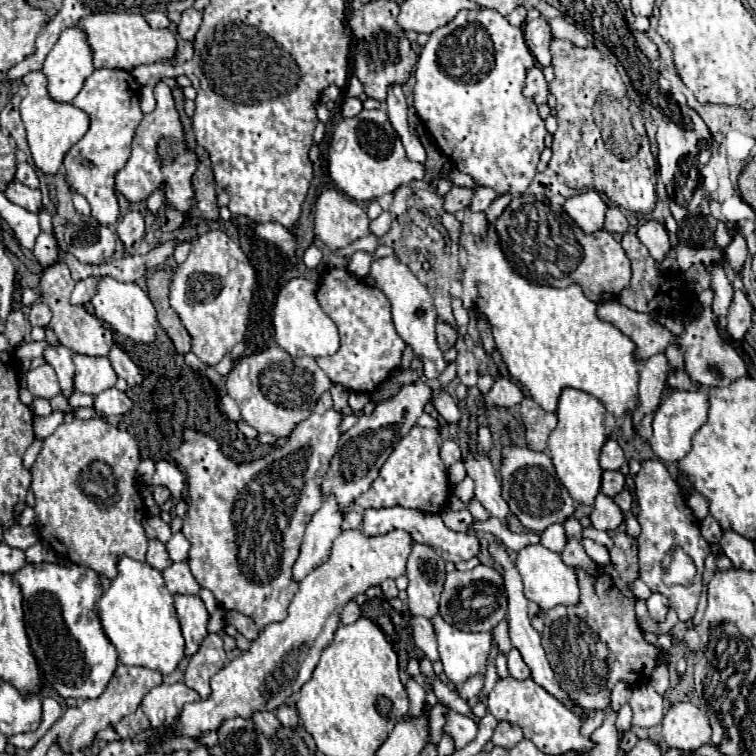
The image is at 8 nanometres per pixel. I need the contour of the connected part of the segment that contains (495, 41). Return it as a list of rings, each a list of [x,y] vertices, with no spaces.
[[[464,9],[448,25],[436,29],[420,51],[416,63],[414,107],[432,137],[434,145],[450,157],[462,173],[468,173],[476,185],[490,187],[498,195],[520,195],[536,175],[536,163],[544,149],[546,127],[538,115],[536,103],[522,95],[526,69],[534,65],[534,55],[526,47],[524,31],[512,27],[496,9]]]

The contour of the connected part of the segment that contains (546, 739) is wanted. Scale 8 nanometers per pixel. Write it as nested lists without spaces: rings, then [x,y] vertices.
[[[514,677],[498,679],[488,695],[488,711],[498,721],[512,721],[514,725],[520,725],[524,729],[524,737],[530,739],[542,753],[566,753],[572,749],[580,749],[580,753],[584,753],[584,749],[592,747],[592,741],[580,735],[582,719],[530,677],[522,681]]]

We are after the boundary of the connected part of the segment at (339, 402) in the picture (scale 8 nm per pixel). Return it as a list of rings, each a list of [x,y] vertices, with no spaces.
[[[334,383],[334,385],[332,385],[332,389],[330,389],[330,393],[332,393],[332,399],[334,399],[334,409],[338,409],[338,411],[346,409],[350,391],[348,391],[344,385],[340,385],[340,383]]]

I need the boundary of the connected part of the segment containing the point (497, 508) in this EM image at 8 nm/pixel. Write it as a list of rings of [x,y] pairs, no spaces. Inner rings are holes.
[[[470,451],[464,465],[466,465],[468,477],[472,477],[476,483],[476,499],[482,503],[482,507],[492,517],[496,517],[496,519],[500,519],[500,523],[508,525],[512,513],[508,509],[508,503],[502,499],[500,483],[496,479],[494,467],[490,465],[490,459],[480,457],[474,451]]]

